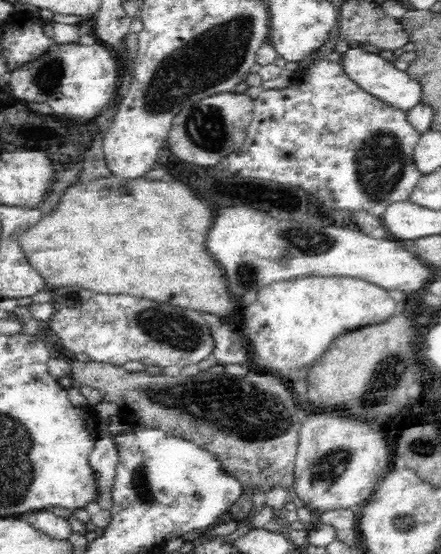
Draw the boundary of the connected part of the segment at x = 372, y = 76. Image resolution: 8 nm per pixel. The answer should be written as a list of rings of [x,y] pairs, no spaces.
[[[351,46],[346,53],[342,53],[340,64],[344,66],[346,74],[352,78],[364,91],[388,103],[395,109],[408,112],[417,103],[421,102],[422,84],[410,74],[396,69],[390,60],[384,59],[380,54],[367,52],[362,46]]]

